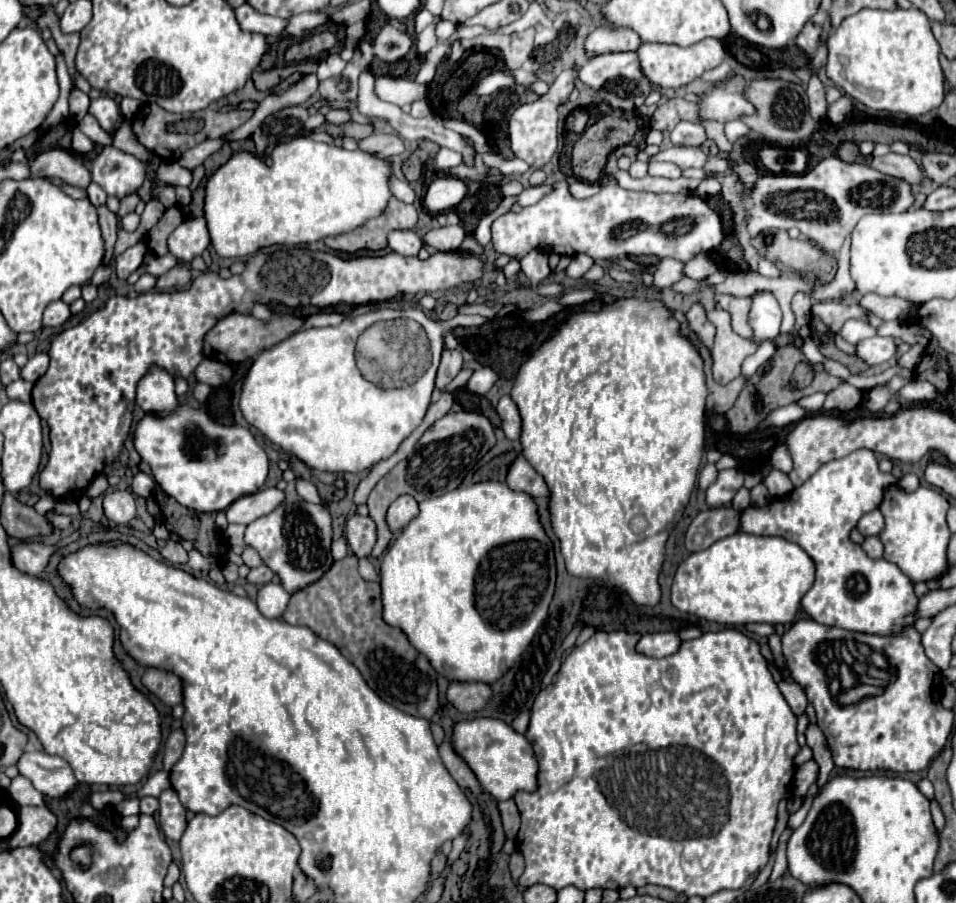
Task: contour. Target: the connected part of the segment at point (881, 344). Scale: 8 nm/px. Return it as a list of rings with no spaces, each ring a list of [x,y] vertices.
[[[873,336],[873,338],[867,338],[867,340],[861,340],[857,344],[857,356],[867,362],[869,366],[873,364],[883,364],[883,362],[889,362],[893,356],[895,356],[895,342],[893,338],[883,338],[883,336]]]

